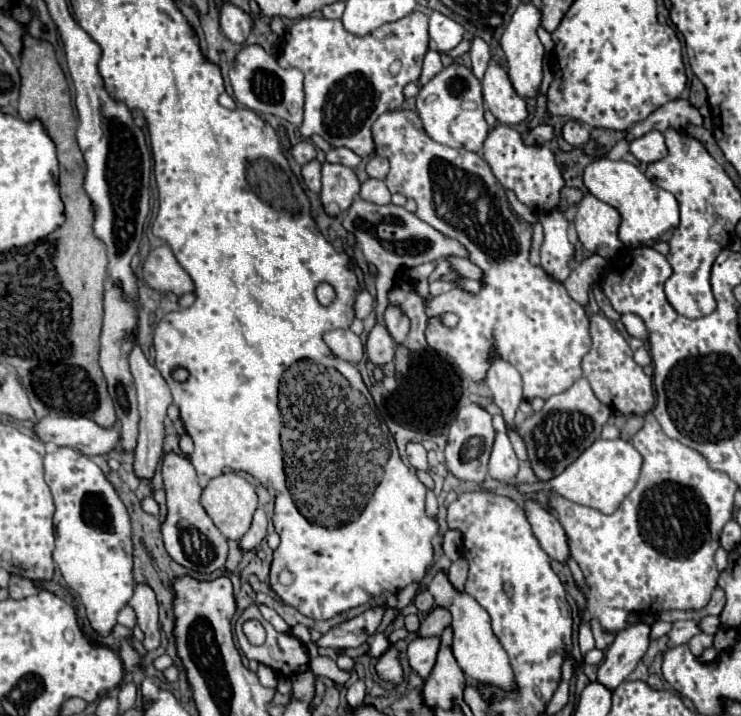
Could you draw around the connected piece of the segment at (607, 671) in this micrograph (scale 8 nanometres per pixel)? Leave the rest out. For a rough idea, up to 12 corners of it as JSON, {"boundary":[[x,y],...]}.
{"boundary":[[644,623],[620,631],[596,681],[614,691],[650,645]]}

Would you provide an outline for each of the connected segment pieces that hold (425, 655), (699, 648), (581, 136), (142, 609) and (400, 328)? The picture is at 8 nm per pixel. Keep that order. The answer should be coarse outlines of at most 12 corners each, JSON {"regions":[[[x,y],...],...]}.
{"regions":[[[438,637],[408,645],[410,667],[426,679],[436,663]],[[698,633],[688,641],[696,657],[712,647],[712,635]],[[568,121],[562,135],[578,147],[590,139],[590,127],[580,121]],[[136,585],[128,603],[148,651],[160,647],[158,603],[148,585]],[[388,303],[384,321],[392,339],[404,343],[410,321]]]}

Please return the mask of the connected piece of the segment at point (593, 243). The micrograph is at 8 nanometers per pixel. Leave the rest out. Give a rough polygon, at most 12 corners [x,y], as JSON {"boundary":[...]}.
{"boundary":[[588,193],[574,227],[586,251],[608,261],[622,251],[620,213]]}

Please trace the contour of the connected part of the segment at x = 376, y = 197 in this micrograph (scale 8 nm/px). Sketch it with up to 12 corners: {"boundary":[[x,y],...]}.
{"boundary":[[366,179],[360,197],[376,205],[390,203],[390,191],[380,179]]}

